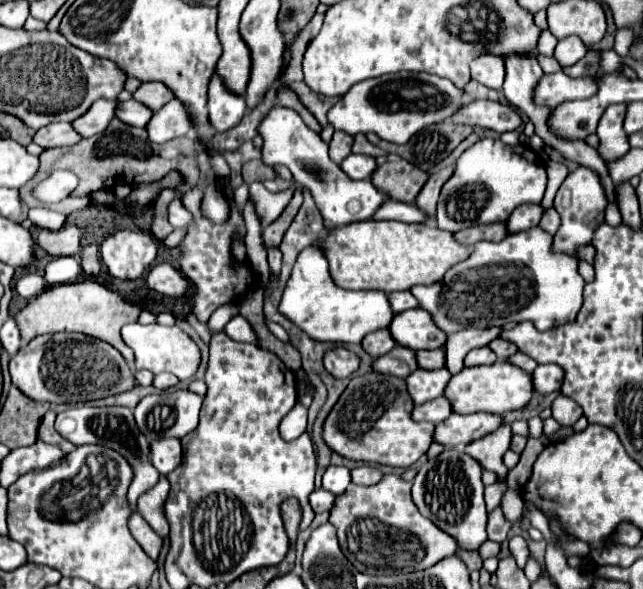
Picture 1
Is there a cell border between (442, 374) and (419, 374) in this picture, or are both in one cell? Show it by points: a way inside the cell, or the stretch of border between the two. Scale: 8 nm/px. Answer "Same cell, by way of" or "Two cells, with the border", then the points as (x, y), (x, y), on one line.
Same cell, by way of (431, 375)

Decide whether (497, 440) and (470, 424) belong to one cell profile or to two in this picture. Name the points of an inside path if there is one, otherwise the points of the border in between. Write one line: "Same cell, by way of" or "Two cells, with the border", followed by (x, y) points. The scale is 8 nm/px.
Two cells, with the border (463, 449), (468, 443), (481, 439), (484, 435), (488, 435), (488, 433), (492, 433), (492, 431), (495, 431), (505, 422)

